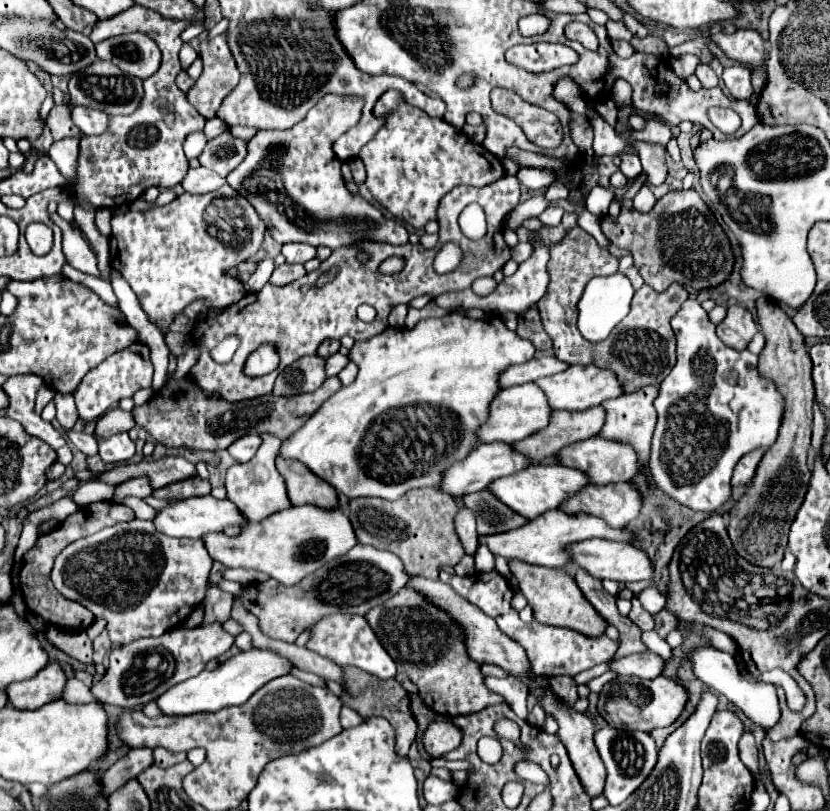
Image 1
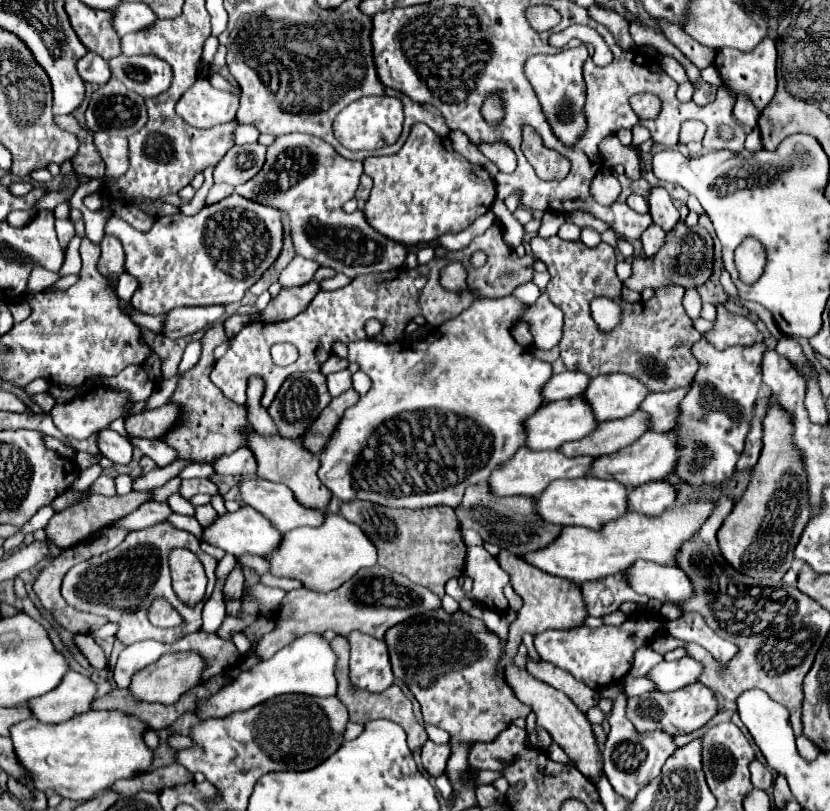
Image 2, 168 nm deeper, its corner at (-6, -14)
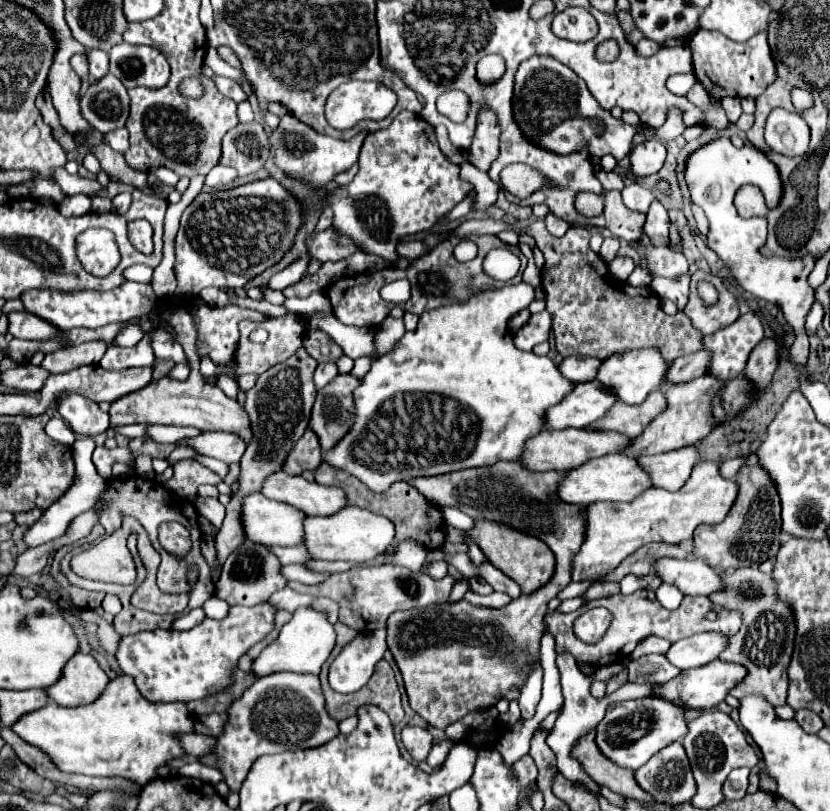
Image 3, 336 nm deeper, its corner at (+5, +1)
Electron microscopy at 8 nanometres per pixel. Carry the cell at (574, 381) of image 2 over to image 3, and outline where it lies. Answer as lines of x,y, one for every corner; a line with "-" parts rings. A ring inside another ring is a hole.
573,355
573,357
567,357
559,363
559,371
565,379
569,379
573,383
585,383
585,381
591,381
595,377
599,365
601,365
599,359

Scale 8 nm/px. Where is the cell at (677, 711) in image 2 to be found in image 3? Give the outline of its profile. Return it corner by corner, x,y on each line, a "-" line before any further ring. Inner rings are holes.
711,661
709,665
683,671
683,675
677,675
673,681
669,681
665,685
657,685
653,689
653,697
665,697
673,705
681,705
683,709
705,711
705,709
713,709
717,703
721,703
725,699
727,691
743,677
745,677
745,667
735,665
735,663

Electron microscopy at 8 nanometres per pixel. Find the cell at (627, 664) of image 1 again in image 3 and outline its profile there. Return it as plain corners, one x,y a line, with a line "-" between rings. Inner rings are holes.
697,633
687,639
681,639
669,647
665,653
667,661
679,669
701,667
717,659
717,655
725,649
727,637
719,633

